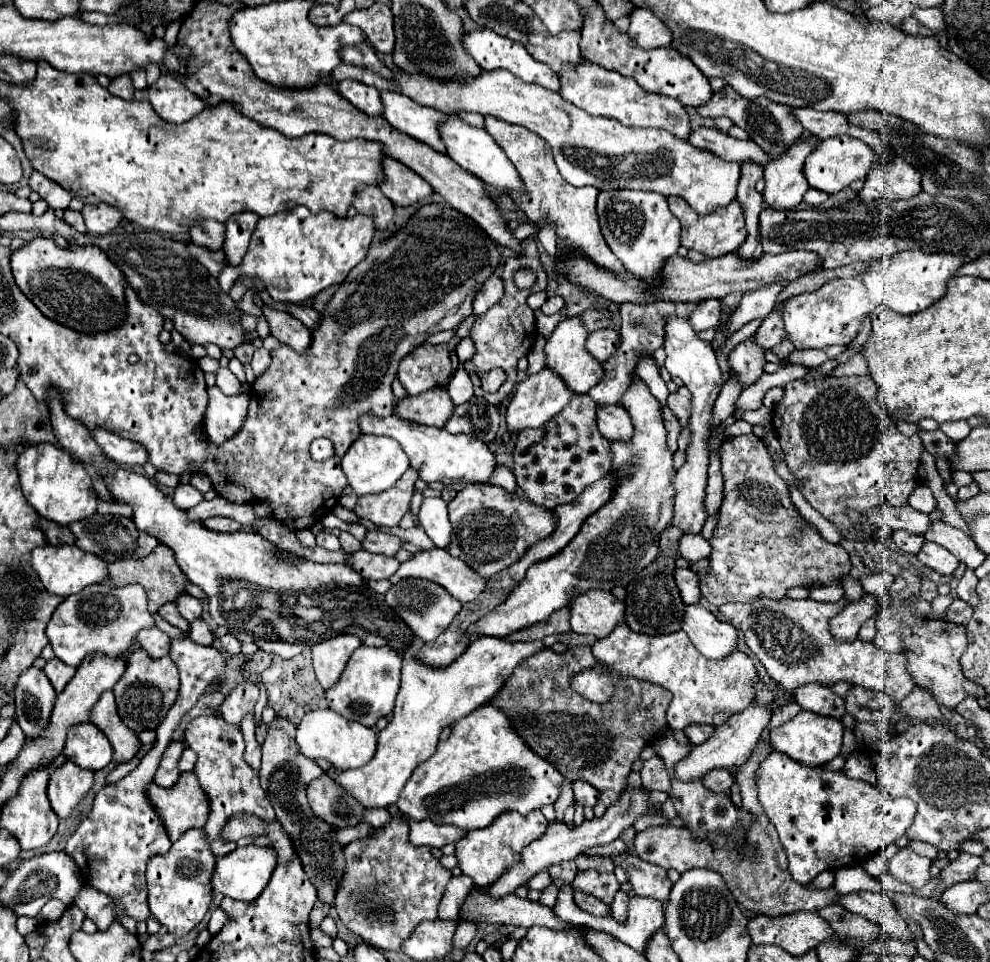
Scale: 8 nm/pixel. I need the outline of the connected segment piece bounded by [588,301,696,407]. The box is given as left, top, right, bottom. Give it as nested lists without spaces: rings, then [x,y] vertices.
[[[654,301],[654,303],[624,303],[620,307],[620,315],[622,315],[622,323],[624,323],[624,337],[622,337],[622,345],[620,349],[614,353],[614,357],[610,357],[610,361],[602,363],[606,373],[602,377],[602,381],[588,391],[588,395],[596,401],[596,405],[604,407],[604,405],[620,405],[622,403],[622,395],[626,393],[626,389],[630,387],[630,373],[636,369],[634,365],[638,363],[638,357],[646,355],[646,353],[654,353],[658,347],[662,347],[664,343],[664,325],[666,325],[666,317],[670,315],[678,315],[678,317],[688,317],[692,311],[696,309],[696,303],[672,303],[672,301]]]

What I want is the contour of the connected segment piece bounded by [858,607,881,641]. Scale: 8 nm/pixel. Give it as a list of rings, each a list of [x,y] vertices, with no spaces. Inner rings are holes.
[[[878,607],[878,609],[876,609],[877,613],[868,619],[868,623],[860,629],[860,635],[858,635],[860,639],[864,639],[864,641],[874,641],[874,639],[876,639],[876,618],[880,611],[881,607]]]

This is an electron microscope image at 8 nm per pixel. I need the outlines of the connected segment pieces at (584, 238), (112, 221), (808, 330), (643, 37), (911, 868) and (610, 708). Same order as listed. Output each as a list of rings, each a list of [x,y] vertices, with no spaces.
[[[484,117],[484,129],[498,141],[498,145],[506,151],[508,159],[514,163],[522,183],[526,185],[524,193],[512,191],[514,203],[526,213],[530,221],[540,223],[542,227],[556,223],[556,235],[558,235],[558,257],[562,257],[564,251],[568,249],[578,249],[584,255],[588,255],[594,263],[600,267],[610,269],[612,273],[626,273],[626,269],[620,265],[618,257],[610,251],[606,245],[600,225],[598,225],[598,215],[596,215],[596,197],[598,189],[594,187],[574,187],[564,177],[560,175],[554,159],[550,145],[542,141],[536,133],[530,133],[528,129],[522,129],[518,125],[510,125],[506,121],[498,121],[494,117]]]
[[[84,205],[82,215],[86,221],[88,233],[94,233],[94,235],[110,233],[124,219],[122,211],[112,205]]]
[[[902,251],[876,261],[876,265],[858,277],[834,279],[814,293],[794,295],[786,301],[784,323],[792,345],[798,350],[822,349],[826,345],[848,345],[860,331],[860,323],[878,307],[886,305],[902,315],[930,307],[944,297],[946,283],[966,263],[966,253],[922,253]]]
[[[636,7],[630,15],[630,29],[628,35],[642,47],[642,49],[656,49],[668,47],[672,41],[670,29],[658,19],[650,9]]]
[[[904,847],[900,849],[888,863],[888,873],[906,885],[912,885],[914,889],[920,889],[930,879],[930,865],[932,861],[928,857],[916,855],[912,849]]]
[[[590,645],[570,647],[566,653],[554,653],[552,649],[542,649],[538,655],[528,657],[516,667],[512,677],[506,681],[502,691],[492,699],[492,703],[496,707],[502,707],[502,711],[506,711],[506,715],[514,723],[514,729],[526,739],[526,743],[538,755],[546,757],[546,761],[550,761],[566,777],[566,781],[570,783],[586,781],[600,791],[594,813],[596,817],[602,817],[602,813],[606,811],[606,805],[610,805],[610,801],[616,801],[618,793],[622,793],[622,789],[628,785],[632,763],[640,759],[642,749],[668,727],[666,707],[672,701],[672,693],[654,683],[646,683],[646,681],[640,683],[638,679],[632,679],[632,677],[612,675],[616,681],[616,695],[612,701],[598,705],[598,703],[586,701],[582,695],[570,689],[570,677],[588,667],[598,667],[598,661],[594,659]]]

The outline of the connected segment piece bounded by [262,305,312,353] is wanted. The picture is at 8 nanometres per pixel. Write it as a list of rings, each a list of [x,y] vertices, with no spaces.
[[[262,307],[262,315],[266,317],[268,325],[270,325],[270,333],[290,345],[292,349],[296,349],[298,353],[304,353],[312,341],[312,333],[310,329],[306,329],[306,325],[302,325],[302,321],[298,321],[296,317],[292,317],[286,311],[278,311],[272,307]]]

